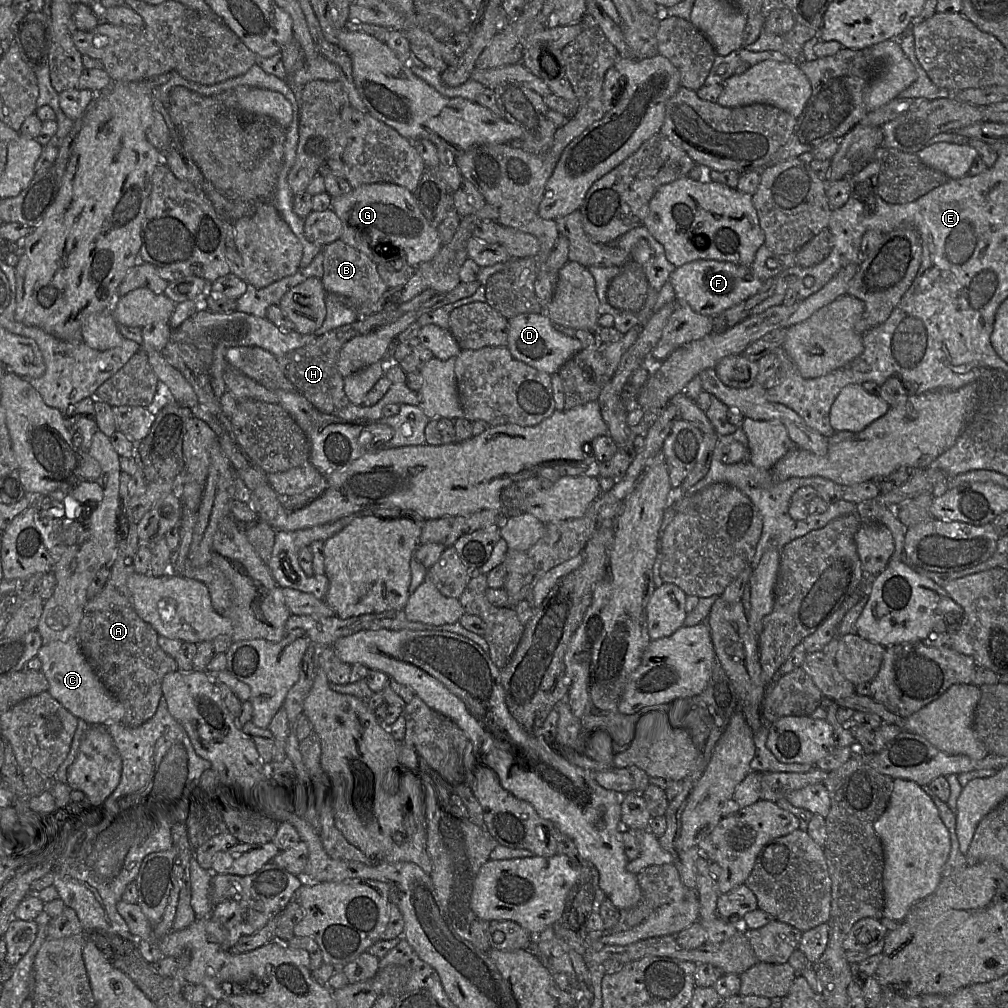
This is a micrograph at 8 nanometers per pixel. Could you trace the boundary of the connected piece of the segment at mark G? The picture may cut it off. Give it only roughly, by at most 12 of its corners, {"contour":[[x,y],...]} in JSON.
{"contour":[[386,182],[332,197],[340,239],[417,268],[442,248],[412,191]]}

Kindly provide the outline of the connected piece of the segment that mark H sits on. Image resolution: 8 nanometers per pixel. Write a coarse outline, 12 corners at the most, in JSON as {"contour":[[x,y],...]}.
{"contour":[[393,310],[362,315],[277,357],[317,410],[349,405],[337,369],[345,343],[393,321]]}

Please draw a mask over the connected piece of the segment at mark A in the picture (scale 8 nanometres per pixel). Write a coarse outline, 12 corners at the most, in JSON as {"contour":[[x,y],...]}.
{"contour":[[120,474],[118,548],[77,642],[131,728],[178,670],[128,589],[140,541]]}

